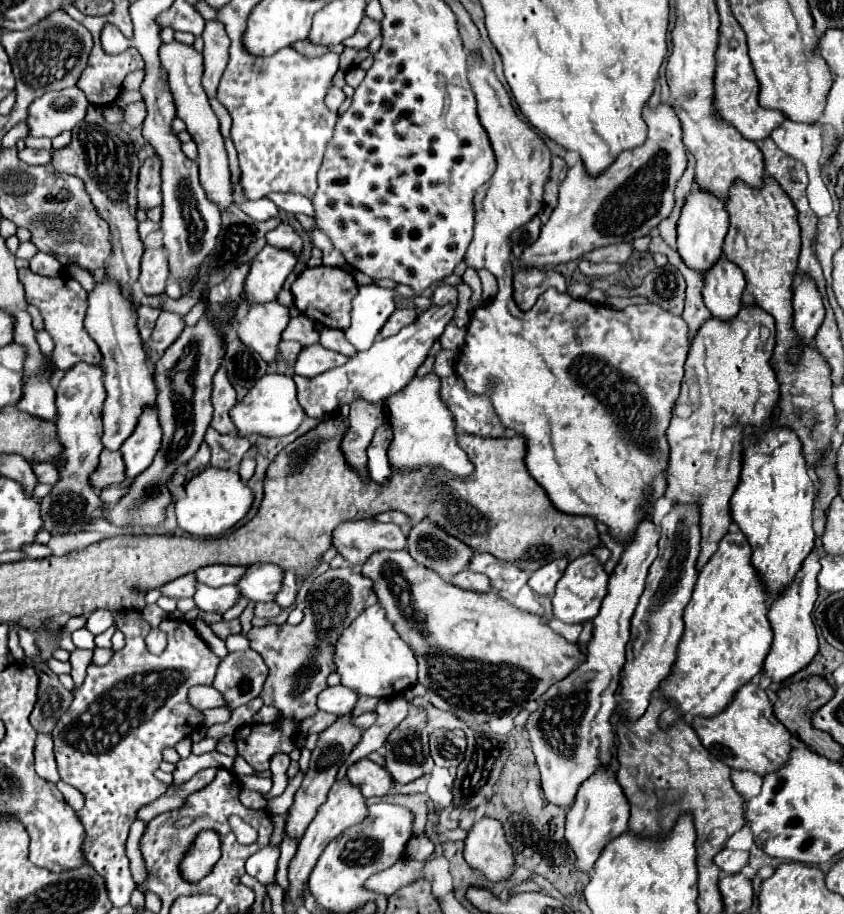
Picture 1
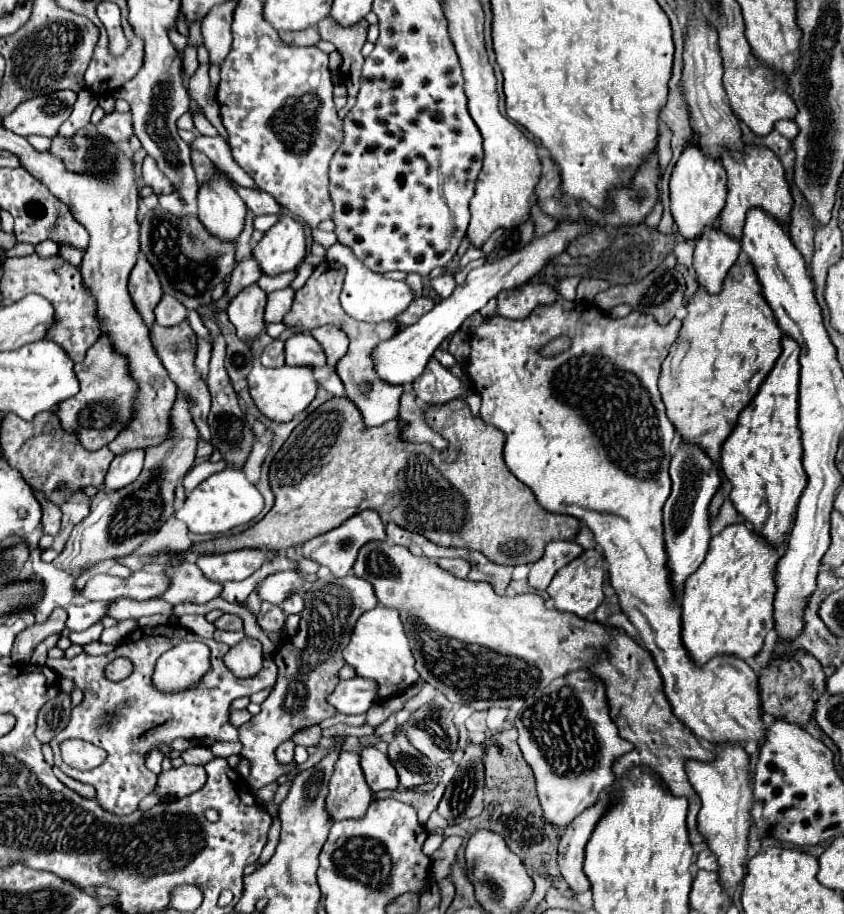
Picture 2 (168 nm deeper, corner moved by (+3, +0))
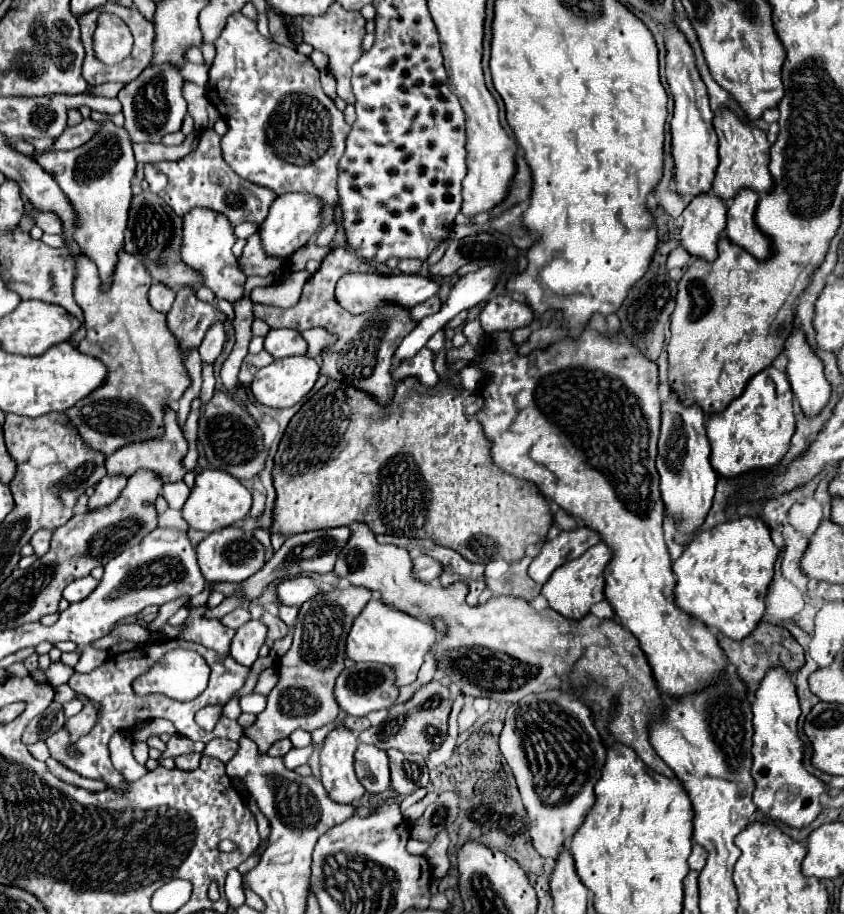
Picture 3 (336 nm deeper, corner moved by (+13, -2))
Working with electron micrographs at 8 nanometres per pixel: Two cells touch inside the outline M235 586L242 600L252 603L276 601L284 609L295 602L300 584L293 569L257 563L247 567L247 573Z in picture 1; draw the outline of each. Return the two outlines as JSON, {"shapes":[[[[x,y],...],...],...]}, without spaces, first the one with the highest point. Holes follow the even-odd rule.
{"shapes":[[[[257,563],[247,567],[247,573],[238,581],[242,600],[255,602],[274,601],[282,587],[285,569],[268,563]]],[[[285,569],[282,587],[275,594],[274,601],[283,609],[291,606],[295,602],[294,600],[296,599],[299,586],[300,584],[297,581],[297,576],[295,576],[293,569]]]]}

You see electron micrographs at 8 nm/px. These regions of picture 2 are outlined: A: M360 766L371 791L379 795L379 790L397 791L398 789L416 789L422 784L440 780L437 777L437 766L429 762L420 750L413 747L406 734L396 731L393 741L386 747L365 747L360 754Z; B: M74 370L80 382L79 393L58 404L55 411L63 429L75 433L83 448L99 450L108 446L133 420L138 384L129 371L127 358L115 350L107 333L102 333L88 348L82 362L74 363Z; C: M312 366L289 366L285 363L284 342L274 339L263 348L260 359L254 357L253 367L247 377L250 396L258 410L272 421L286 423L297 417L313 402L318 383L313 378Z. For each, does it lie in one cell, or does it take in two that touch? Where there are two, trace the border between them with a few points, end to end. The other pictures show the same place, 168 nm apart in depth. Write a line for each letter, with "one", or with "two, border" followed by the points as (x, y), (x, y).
A: two, border (384, 747), (388, 759), (396, 771), (401, 787)
B: one
C: two, border (260, 359), (267, 367), (276, 367), (285, 363)

